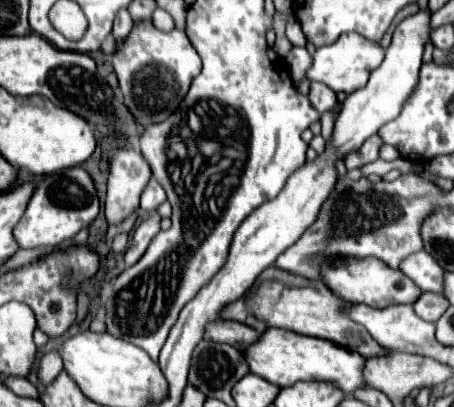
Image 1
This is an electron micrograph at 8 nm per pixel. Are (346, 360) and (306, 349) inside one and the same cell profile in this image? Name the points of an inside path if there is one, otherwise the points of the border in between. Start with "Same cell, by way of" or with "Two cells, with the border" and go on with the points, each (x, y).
Same cell, by way of (330, 366)

